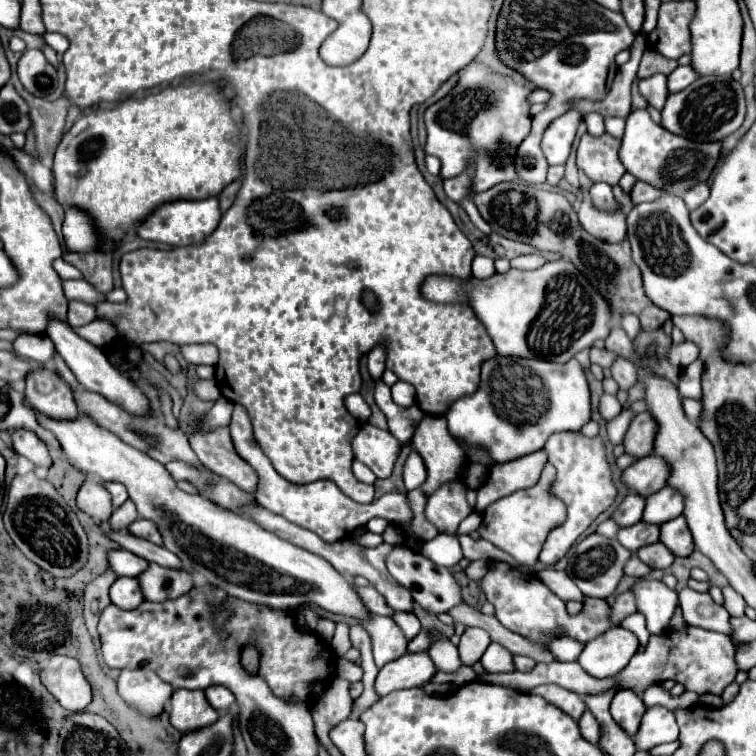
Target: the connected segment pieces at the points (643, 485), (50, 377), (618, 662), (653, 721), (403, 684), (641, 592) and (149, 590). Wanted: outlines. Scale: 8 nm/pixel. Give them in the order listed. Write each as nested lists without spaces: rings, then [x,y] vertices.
[[[656,456],[640,458],[622,472],[622,484],[630,492],[640,494],[644,498],[664,488],[666,478],[668,478],[668,466],[664,460]]]
[[[38,368],[26,376],[26,400],[36,412],[46,412],[44,416],[54,420],[78,418],[71,387],[54,370]]]
[[[616,626],[590,640],[580,654],[578,664],[596,678],[610,678],[626,668],[636,650],[638,638],[630,630]]]
[[[654,706],[644,712],[634,742],[638,750],[652,750],[658,744],[674,742],[676,738],[678,738],[678,724],[674,712],[670,712],[664,706]]]
[[[406,652],[404,656],[388,662],[376,678],[376,692],[380,696],[386,696],[394,690],[404,690],[404,688],[420,688],[426,682],[430,682],[436,674],[436,664],[432,664],[432,658],[426,652],[410,654]]]
[[[638,580],[630,592],[634,594],[636,610],[646,618],[648,632],[664,634],[678,604],[676,592],[660,580]]]
[[[148,564],[148,568],[136,580],[140,584],[140,590],[144,590],[146,602],[176,600],[194,586],[190,572],[168,570],[158,564]]]

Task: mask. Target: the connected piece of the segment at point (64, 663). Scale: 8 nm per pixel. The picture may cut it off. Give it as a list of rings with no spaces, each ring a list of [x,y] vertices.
[[[54,656],[40,672],[42,684],[70,712],[82,712],[92,702],[90,684],[86,682],[80,664],[70,656]]]

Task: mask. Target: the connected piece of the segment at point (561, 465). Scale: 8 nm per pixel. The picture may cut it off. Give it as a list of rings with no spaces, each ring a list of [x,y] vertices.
[[[560,432],[552,434],[544,446],[548,454],[548,462],[554,464],[556,468],[556,482],[554,482],[554,492],[556,496],[566,504],[568,508],[568,518],[564,524],[556,526],[540,552],[540,562],[546,566],[556,564],[576,542],[576,538],[592,524],[592,520],[604,512],[616,498],[616,486],[612,482],[612,472],[606,462],[606,450],[602,446],[602,440],[596,438],[584,438],[574,432]]]

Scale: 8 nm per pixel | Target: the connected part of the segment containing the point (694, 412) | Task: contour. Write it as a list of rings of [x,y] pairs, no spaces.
[[[684,398],[682,400],[682,404],[684,404],[684,412],[686,412],[686,416],[692,420],[692,422],[700,422],[700,412],[702,412],[702,404],[698,402],[698,400],[688,400],[688,398]]]

